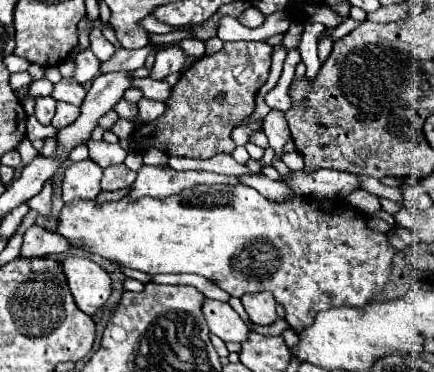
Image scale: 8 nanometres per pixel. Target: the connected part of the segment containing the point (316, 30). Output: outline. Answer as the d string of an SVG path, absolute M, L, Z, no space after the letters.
M310 24L304 28L300 44L298 44L298 52L302 56L302 62L306 64L306 78L312 82L320 70L320 60L316 54L316 46L318 46L318 36L324 32L326 28L322 24Z

